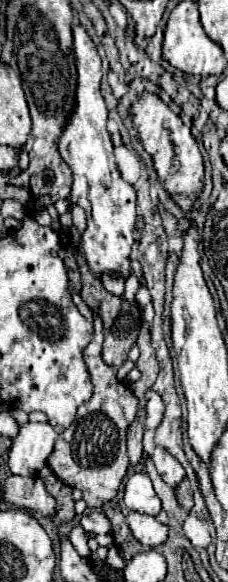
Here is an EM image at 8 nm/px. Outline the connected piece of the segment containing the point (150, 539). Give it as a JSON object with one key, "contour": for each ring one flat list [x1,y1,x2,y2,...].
{"contour":[[130,513,126,517,126,523,130,525,132,535,144,545,144,547,158,547,166,541,168,537,168,527,164,523,160,523,156,517,150,515,142,515,142,513]]}

